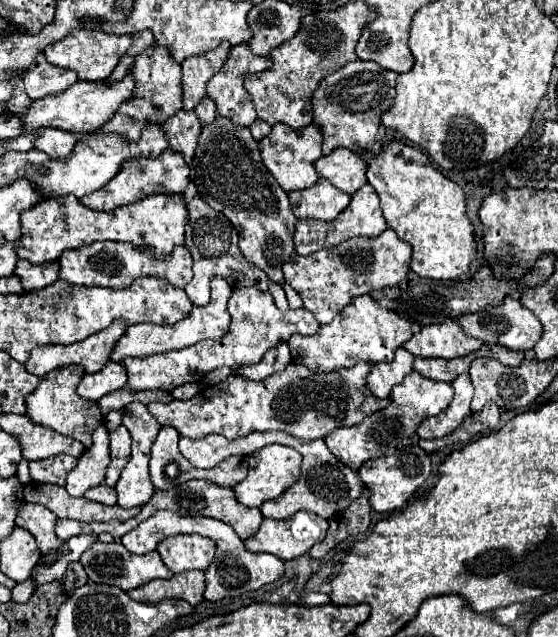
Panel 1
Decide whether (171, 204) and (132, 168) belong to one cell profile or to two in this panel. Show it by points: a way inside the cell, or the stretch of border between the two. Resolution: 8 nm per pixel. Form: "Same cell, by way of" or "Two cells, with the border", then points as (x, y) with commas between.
Two cells, with the border (80, 199), (83, 205), (95, 211), (113, 212), (119, 207), (136, 203), (151, 195), (184, 192)

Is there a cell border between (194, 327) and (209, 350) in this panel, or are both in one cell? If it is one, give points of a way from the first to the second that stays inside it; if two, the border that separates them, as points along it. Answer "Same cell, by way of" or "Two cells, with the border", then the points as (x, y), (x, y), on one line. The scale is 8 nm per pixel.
Two cells, with the border (123, 362), (129, 357), (150, 357), (151, 355), (181, 350), (201, 341), (217, 340), (223, 337), (228, 331), (231, 322), (228, 302), (233, 288)

